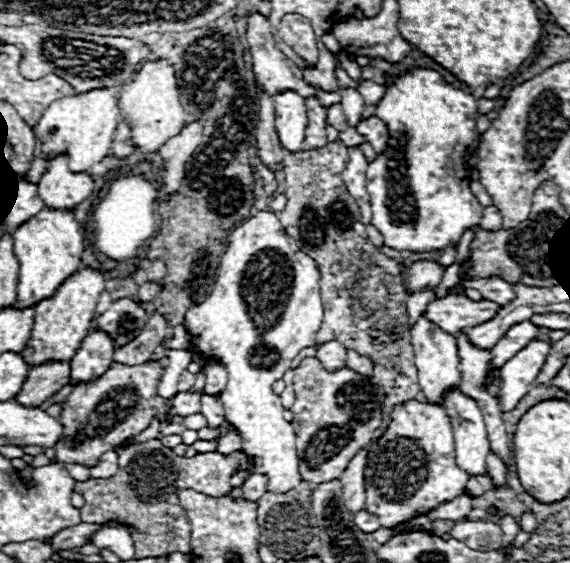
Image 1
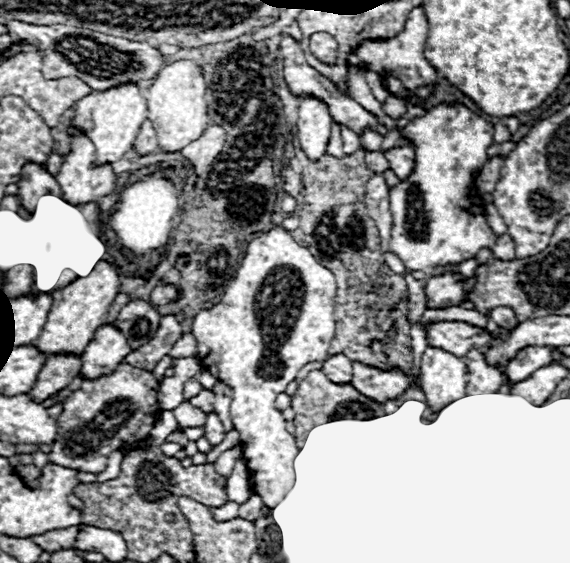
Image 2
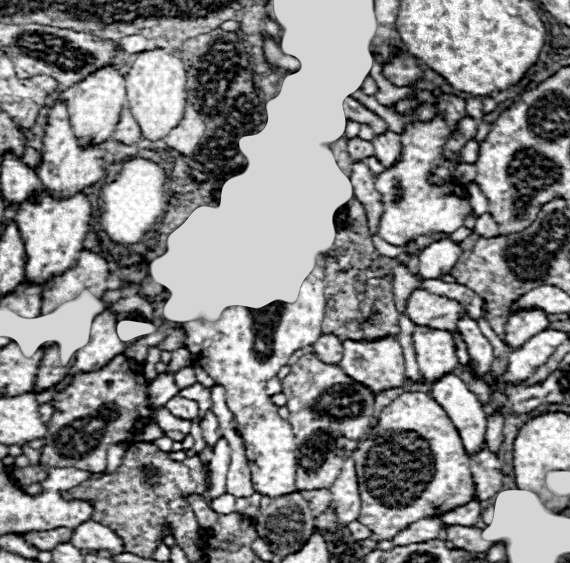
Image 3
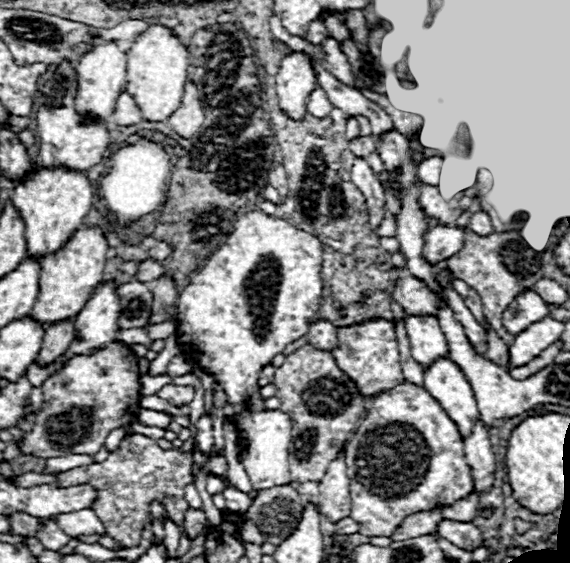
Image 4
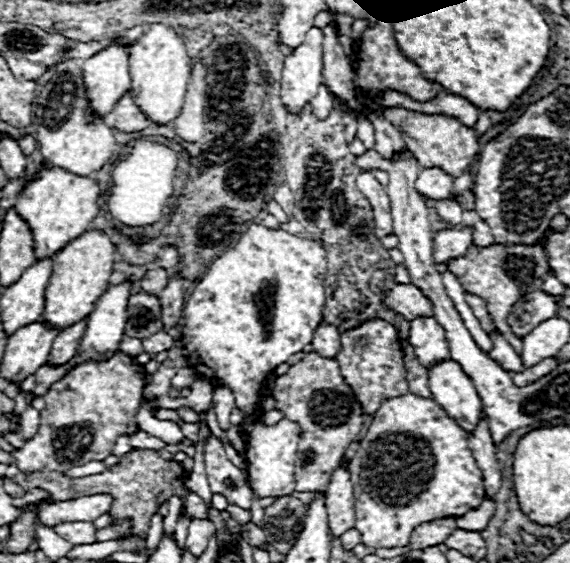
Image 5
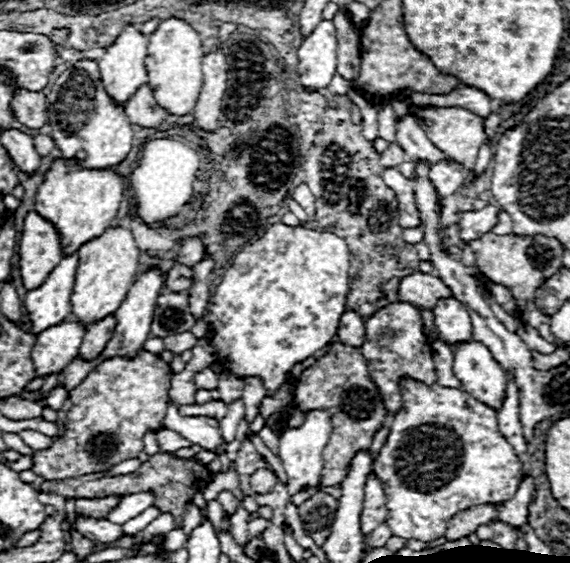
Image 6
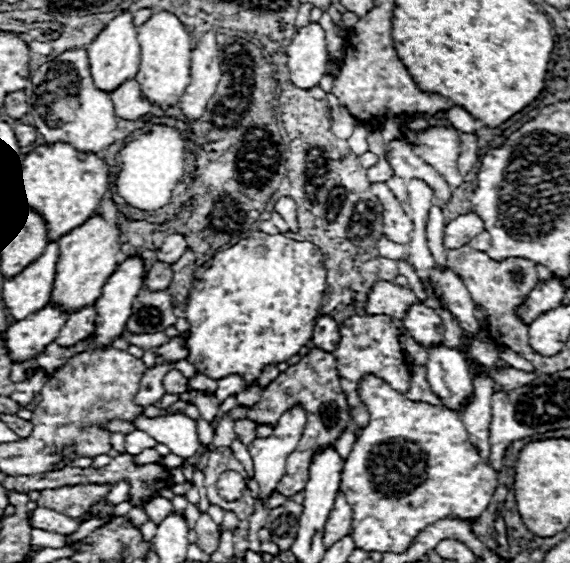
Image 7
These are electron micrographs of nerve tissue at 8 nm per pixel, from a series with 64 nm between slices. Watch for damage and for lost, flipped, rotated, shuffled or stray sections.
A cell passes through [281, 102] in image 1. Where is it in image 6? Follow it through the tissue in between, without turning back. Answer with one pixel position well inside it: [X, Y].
[318, 53]

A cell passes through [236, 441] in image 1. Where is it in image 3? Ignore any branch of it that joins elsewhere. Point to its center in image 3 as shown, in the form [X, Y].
[220, 463]

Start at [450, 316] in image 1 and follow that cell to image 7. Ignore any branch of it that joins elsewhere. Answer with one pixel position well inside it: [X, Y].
[385, 299]

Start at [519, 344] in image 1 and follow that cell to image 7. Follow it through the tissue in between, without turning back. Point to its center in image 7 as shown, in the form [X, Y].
[548, 294]

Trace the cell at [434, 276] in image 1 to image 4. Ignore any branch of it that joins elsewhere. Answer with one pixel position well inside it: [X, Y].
[442, 243]

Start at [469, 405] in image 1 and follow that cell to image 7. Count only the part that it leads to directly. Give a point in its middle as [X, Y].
[448, 373]

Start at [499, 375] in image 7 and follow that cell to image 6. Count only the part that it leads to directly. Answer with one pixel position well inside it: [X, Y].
[541, 363]

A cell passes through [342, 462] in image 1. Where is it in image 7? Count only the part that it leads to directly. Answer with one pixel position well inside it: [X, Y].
[315, 383]

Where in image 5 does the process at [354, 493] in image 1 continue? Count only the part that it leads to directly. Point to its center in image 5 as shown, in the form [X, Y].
[341, 494]

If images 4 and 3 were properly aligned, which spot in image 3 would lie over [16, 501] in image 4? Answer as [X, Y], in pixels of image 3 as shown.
[23, 514]

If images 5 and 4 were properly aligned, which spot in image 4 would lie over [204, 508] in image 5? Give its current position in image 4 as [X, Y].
[197, 497]

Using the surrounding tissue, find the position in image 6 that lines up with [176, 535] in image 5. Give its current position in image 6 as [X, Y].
[210, 534]

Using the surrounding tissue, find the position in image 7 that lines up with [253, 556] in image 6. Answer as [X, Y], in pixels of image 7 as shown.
[218, 559]

